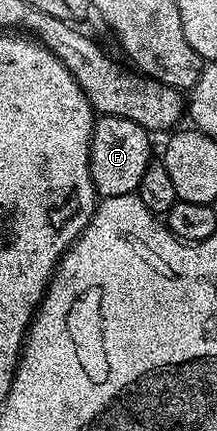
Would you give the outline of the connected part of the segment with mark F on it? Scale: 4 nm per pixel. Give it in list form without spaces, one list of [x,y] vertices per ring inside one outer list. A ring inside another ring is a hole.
[[[104,114],[92,124],[90,175],[100,198],[134,194],[138,190],[141,177],[153,159],[149,137],[148,130],[121,116]]]

